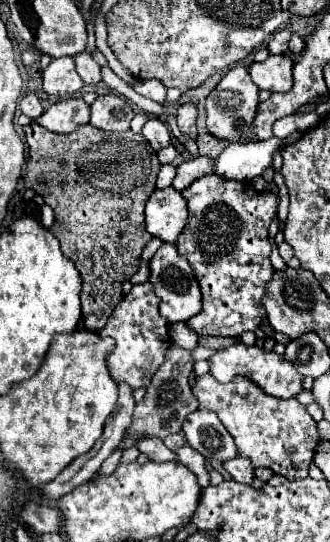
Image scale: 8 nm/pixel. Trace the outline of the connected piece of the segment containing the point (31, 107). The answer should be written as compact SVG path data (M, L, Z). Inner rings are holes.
M27 93L23 99L21 99L21 113L31 117L31 119L37 119L41 113L43 113L43 105L41 105L41 99L35 95L35 93Z

